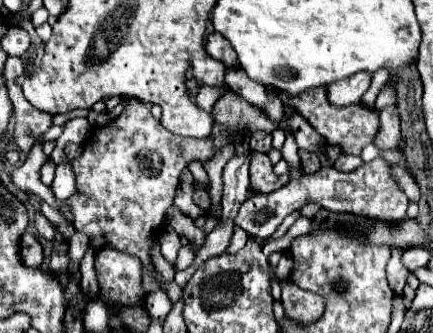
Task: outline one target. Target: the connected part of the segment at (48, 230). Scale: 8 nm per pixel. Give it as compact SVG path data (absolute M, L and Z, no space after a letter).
M38 211L37 214L35 214L34 221L39 235L46 241L51 242L55 236L55 230L41 211Z

